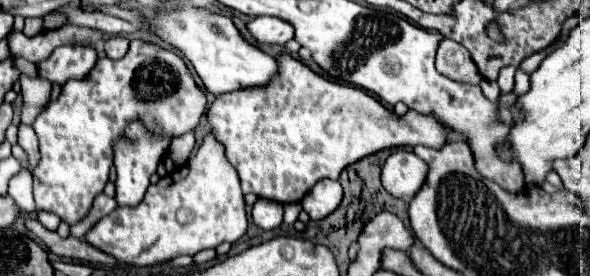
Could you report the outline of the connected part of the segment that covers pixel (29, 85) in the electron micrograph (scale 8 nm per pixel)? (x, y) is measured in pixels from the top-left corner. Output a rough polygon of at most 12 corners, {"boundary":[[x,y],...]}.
{"boundary":[[20,76],[22,122],[33,124],[44,110],[52,86],[40,78]]}

